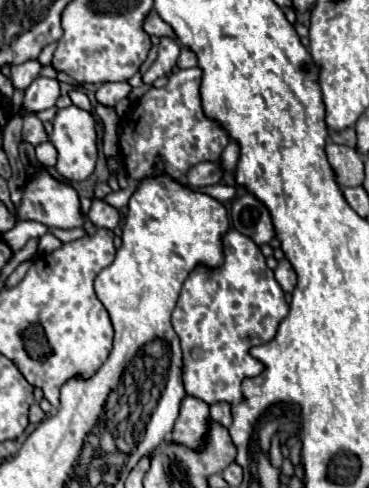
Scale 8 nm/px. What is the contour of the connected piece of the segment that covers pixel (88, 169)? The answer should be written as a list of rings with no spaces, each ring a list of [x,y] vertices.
[[[68,106],[62,108],[56,118],[54,118],[54,130],[50,136],[50,142],[54,144],[54,148],[58,150],[58,162],[56,162],[56,172],[68,180],[68,182],[82,182],[86,180],[96,166],[96,158],[98,158],[98,146],[96,146],[96,124],[94,118],[80,110],[78,106]]]

